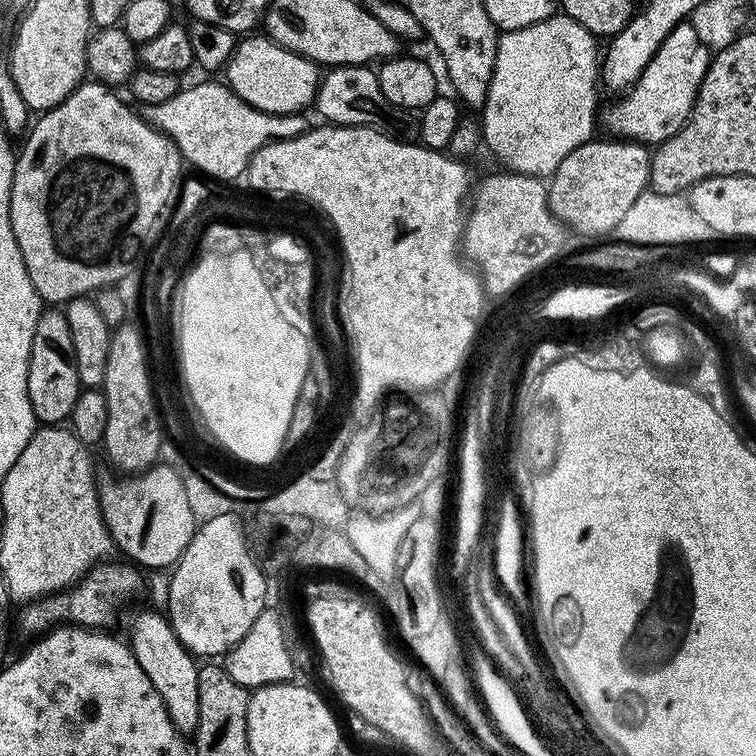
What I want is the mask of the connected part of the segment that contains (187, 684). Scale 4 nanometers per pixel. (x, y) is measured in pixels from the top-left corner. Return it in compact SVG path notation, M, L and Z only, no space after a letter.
M140 612L132 620L132 640L130 647L138 666L146 670L154 690L170 714L170 722L182 734L192 734L200 725L198 710L198 664L191 652L182 646L174 634L167 615L156 612Z

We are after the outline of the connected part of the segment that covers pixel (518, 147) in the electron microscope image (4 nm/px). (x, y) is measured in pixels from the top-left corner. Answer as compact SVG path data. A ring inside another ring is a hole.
M553 14L547 20L531 24L525 28L519 28L513 32L504 32L499 37L496 45L496 65L494 66L494 74L492 81L488 87L488 97L484 99L482 105L482 140L494 155L498 156L502 163L513 172L520 172L523 176L539 176L541 178L551 177L556 167L562 162L562 158L566 158L566 154L570 154L578 146L587 144L593 139L592 120L588 116L575 116L575 112L580 112L583 108L588 108L592 104L592 99L596 96L596 84L598 88L598 77L602 72L602 56L598 51L596 53L597 37L588 32L578 22L574 22L569 16L563 14Z

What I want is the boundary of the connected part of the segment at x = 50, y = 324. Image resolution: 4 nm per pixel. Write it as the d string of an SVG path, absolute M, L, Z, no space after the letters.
M60 310L41 311L38 322L34 326L34 338L30 346L28 363L28 397L37 421L44 426L63 425L71 417L72 407L81 391L78 370L72 359L70 326L66 322L64 313Z

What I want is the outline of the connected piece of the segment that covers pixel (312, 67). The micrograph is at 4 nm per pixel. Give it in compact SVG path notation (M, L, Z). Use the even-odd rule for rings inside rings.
M249 35L241 39L235 52L226 63L226 83L236 95L241 96L251 108L270 112L274 116L290 116L303 113L304 107L315 101L318 85L322 79L316 61L299 56L275 44L267 35ZM249 39L249 40L246 40Z

